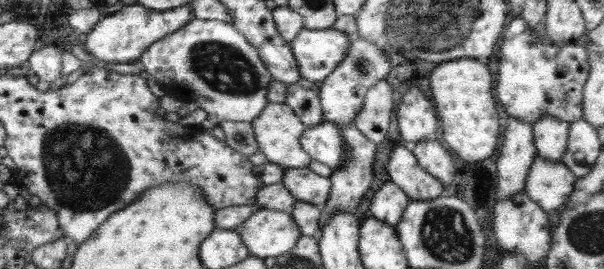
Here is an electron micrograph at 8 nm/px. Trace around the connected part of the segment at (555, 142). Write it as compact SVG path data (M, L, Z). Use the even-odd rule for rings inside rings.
M543 116L532 126L537 156L545 161L562 163L569 141L570 123L553 116Z

